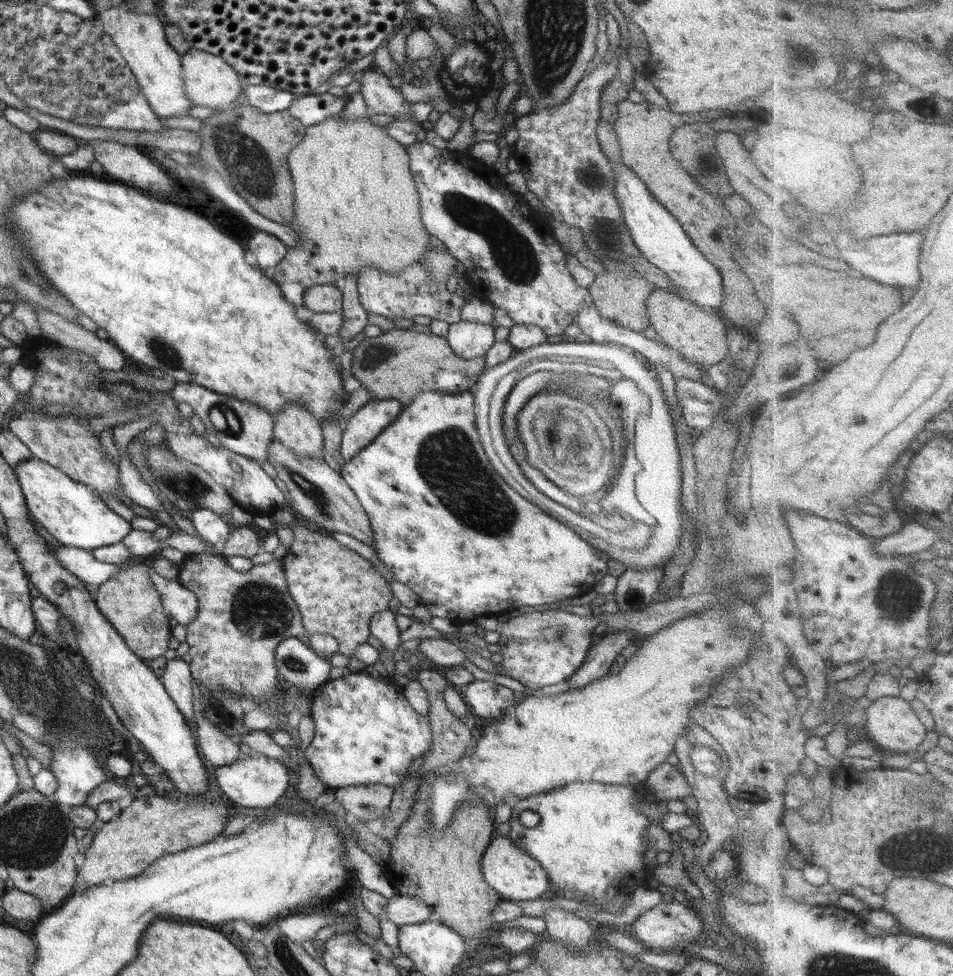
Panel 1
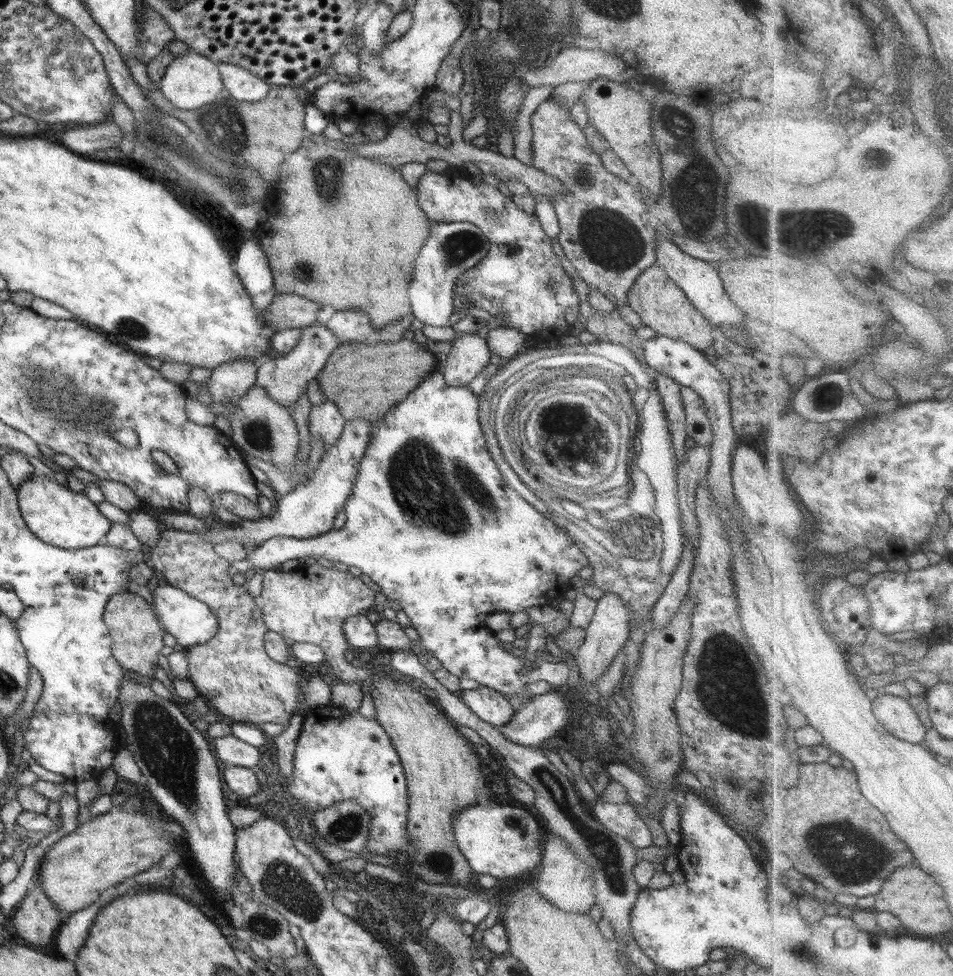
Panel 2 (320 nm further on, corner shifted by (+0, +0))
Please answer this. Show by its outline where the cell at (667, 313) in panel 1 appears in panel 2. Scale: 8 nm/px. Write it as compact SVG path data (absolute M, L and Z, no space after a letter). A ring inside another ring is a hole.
M657 264L650 265L639 272L634 284L631 284L627 296L627 305L640 316L644 325L650 326L660 336L690 344L696 350L703 351L713 342L713 325L698 312L685 296L683 290Z

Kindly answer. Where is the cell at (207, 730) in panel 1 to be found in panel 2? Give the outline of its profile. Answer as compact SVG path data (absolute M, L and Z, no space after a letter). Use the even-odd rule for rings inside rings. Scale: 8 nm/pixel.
M231 734L214 738L216 758L230 767L254 768L260 764L260 749Z

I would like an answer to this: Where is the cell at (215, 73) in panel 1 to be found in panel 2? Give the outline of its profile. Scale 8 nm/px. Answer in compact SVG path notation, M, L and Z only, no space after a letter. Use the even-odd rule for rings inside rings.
M190 50L184 56L175 58L164 71L162 80L159 82L161 93L176 107L182 110L196 110L201 106L214 102L223 82L216 62L204 56L201 52Z

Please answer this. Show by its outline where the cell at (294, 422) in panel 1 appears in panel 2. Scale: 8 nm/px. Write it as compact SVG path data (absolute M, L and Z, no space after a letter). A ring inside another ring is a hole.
M319 322L302 327L298 344L295 344L290 352L274 360L263 360L258 364L256 384L265 388L276 402L292 410L291 406L303 392L306 392L308 382L316 380L328 357L340 343L342 342L339 342L339 338Z

